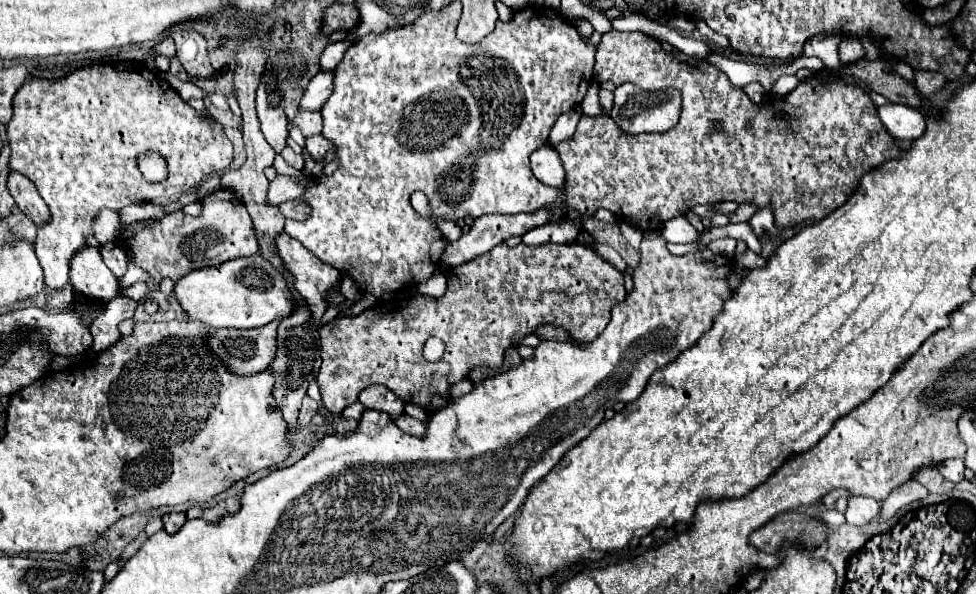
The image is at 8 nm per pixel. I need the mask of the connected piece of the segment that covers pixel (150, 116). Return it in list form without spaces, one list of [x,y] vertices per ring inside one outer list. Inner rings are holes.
[[[135,60],[85,66],[57,82],[27,78],[13,98],[13,110],[13,120],[7,126],[11,144],[9,168],[21,172],[35,184],[51,212],[49,224],[37,228],[35,240],[35,254],[43,266],[45,284],[51,290],[63,288],[69,282],[69,262],[87,246],[85,238],[93,234],[91,224],[97,220],[101,208],[119,214],[119,210],[129,204],[143,204],[159,196],[171,198],[189,192],[207,176],[227,170],[233,160],[233,144],[227,140],[223,126],[215,120],[209,122],[191,108],[167,80],[155,76],[143,62]],[[143,152],[157,152],[165,158],[169,174],[163,182],[149,182],[143,178],[137,168],[137,156]]]

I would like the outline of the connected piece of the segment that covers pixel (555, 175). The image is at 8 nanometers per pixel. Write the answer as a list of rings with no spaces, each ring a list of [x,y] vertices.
[[[549,144],[541,146],[531,154],[531,170],[537,176],[537,180],[541,180],[547,186],[561,188],[565,184],[565,170],[561,158],[557,150]]]

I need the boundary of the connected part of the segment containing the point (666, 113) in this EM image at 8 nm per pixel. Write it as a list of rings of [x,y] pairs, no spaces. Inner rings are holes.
[[[623,84],[615,88],[615,106],[611,110],[611,118],[627,134],[671,130],[673,126],[677,126],[679,114],[681,114],[681,92],[675,88],[667,88],[659,92],[647,92],[633,84]]]

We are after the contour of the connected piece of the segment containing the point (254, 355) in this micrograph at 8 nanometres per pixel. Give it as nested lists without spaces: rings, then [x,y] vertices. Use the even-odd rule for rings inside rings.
[[[279,320],[249,330],[215,330],[213,336],[209,336],[207,344],[217,356],[223,358],[223,362],[227,362],[229,368],[233,366],[235,374],[257,374],[261,370],[267,370],[275,358],[277,326]]]

